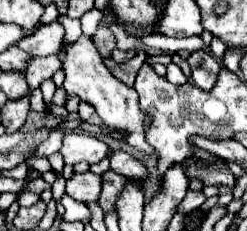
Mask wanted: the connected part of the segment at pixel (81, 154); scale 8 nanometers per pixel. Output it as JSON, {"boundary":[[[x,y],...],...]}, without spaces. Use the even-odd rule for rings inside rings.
{"boundary":[[[67,133],[61,145],[61,155],[69,165],[81,161],[87,161],[89,165],[99,163],[107,155],[107,151],[109,147],[101,139],[91,137],[87,133]]]}

